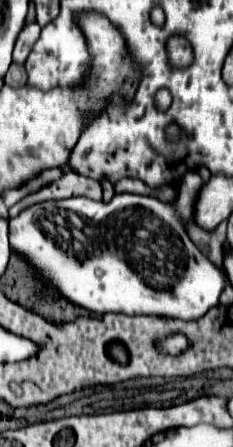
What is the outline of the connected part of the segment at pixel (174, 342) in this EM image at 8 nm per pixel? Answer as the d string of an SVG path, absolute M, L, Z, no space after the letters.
M171 333L171 335L163 337L163 339L159 339L157 347L165 355L179 355L181 351L185 353L191 347L191 341L185 335L181 335L181 333Z

